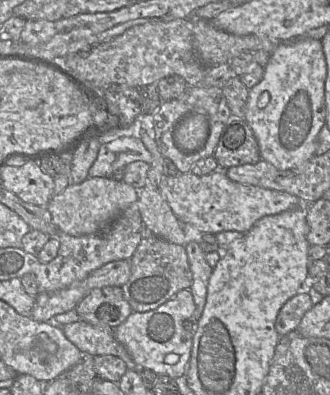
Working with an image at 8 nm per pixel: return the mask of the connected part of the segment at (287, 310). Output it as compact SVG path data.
M301 290L281 307L275 321L275 328L281 336L287 335L299 326L304 315L313 307L308 292Z

